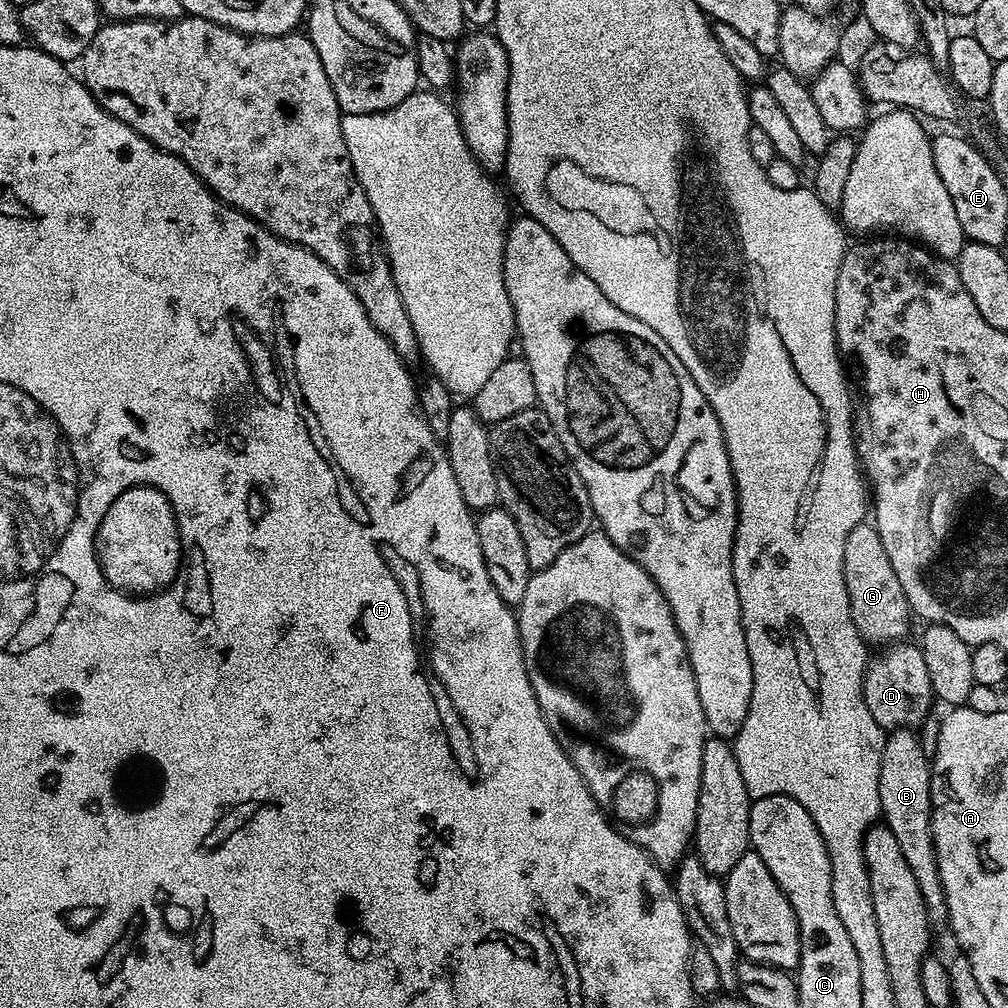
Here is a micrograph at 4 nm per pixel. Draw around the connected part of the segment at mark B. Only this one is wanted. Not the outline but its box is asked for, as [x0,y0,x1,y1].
[878,728,948,926]

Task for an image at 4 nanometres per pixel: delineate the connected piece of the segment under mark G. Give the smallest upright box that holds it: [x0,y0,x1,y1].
[844,523,910,646]

